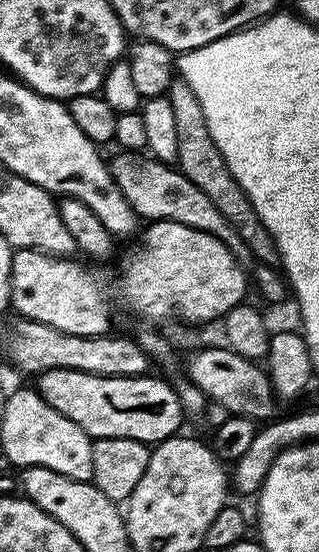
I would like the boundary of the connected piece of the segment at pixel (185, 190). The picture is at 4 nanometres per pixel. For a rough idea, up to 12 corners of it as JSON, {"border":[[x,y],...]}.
{"border":[[123,150],[112,177],[137,217],[182,222],[221,240],[241,265],[250,246],[190,178]]}

